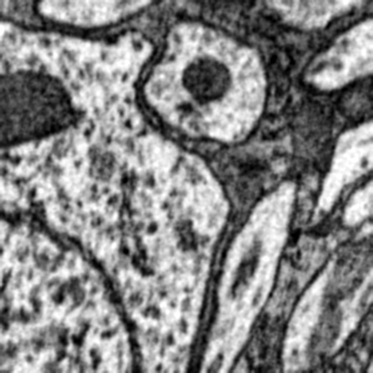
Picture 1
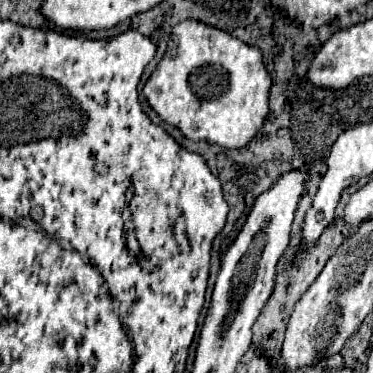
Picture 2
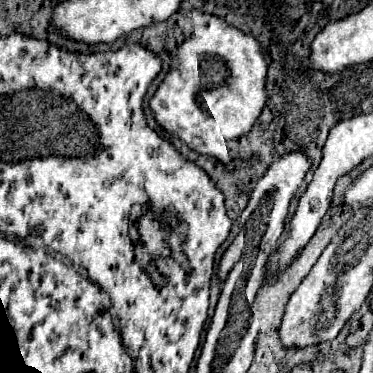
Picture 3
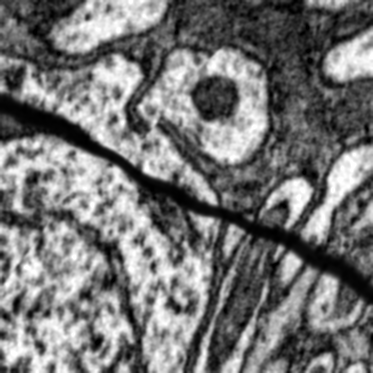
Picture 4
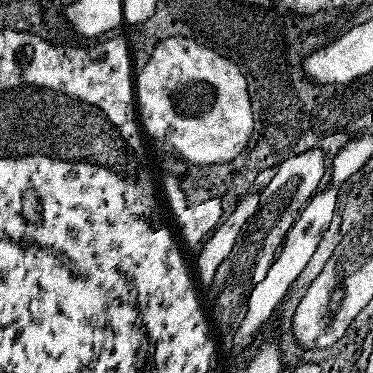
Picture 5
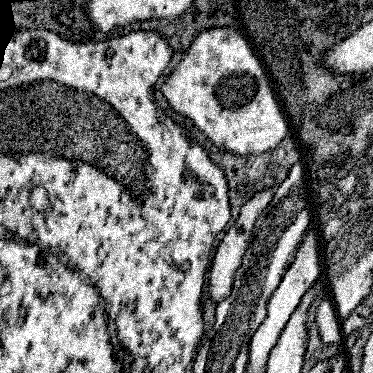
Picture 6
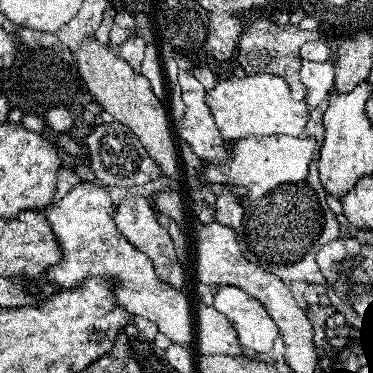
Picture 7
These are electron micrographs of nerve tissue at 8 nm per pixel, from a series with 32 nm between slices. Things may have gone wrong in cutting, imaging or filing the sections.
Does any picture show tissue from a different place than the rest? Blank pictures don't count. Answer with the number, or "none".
7

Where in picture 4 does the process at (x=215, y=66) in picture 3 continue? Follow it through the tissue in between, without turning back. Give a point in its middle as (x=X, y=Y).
(x=218, y=104)

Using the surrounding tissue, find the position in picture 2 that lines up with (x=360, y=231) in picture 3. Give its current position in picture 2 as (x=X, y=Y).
(x=364, y=244)

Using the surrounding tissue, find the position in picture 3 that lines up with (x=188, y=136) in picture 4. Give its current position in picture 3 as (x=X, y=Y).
(x=192, y=141)

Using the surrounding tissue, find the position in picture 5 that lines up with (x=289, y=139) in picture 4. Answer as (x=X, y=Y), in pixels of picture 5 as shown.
(x=270, y=136)

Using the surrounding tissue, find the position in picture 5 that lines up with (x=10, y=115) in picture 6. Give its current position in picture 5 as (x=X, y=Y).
(x=0, y=121)

